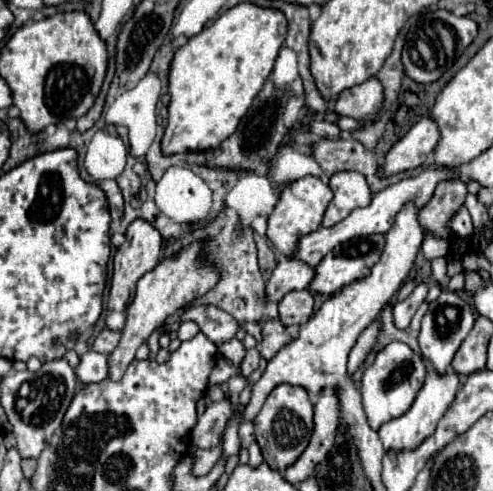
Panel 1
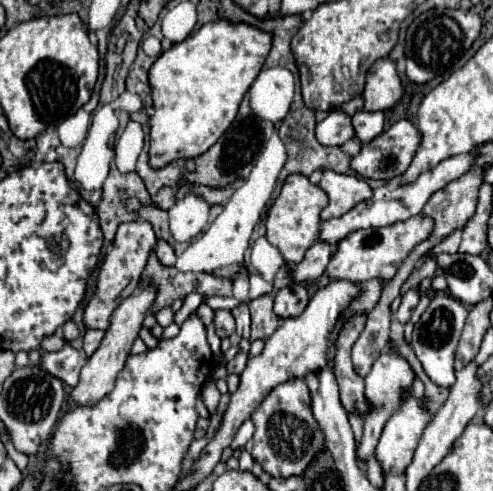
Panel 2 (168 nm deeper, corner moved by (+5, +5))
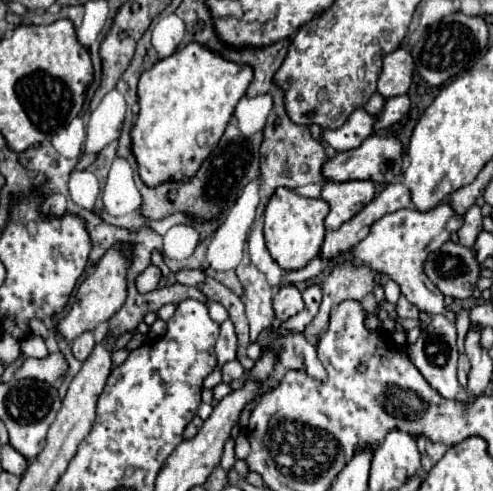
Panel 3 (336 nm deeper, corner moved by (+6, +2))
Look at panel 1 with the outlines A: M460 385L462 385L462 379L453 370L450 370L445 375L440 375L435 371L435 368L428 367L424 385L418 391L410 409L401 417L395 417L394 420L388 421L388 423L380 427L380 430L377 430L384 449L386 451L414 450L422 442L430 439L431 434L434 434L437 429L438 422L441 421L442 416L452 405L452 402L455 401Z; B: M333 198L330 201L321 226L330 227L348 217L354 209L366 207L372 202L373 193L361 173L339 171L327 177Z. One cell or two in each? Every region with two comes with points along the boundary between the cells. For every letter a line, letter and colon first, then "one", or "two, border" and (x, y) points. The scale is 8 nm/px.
A: one
B: one

